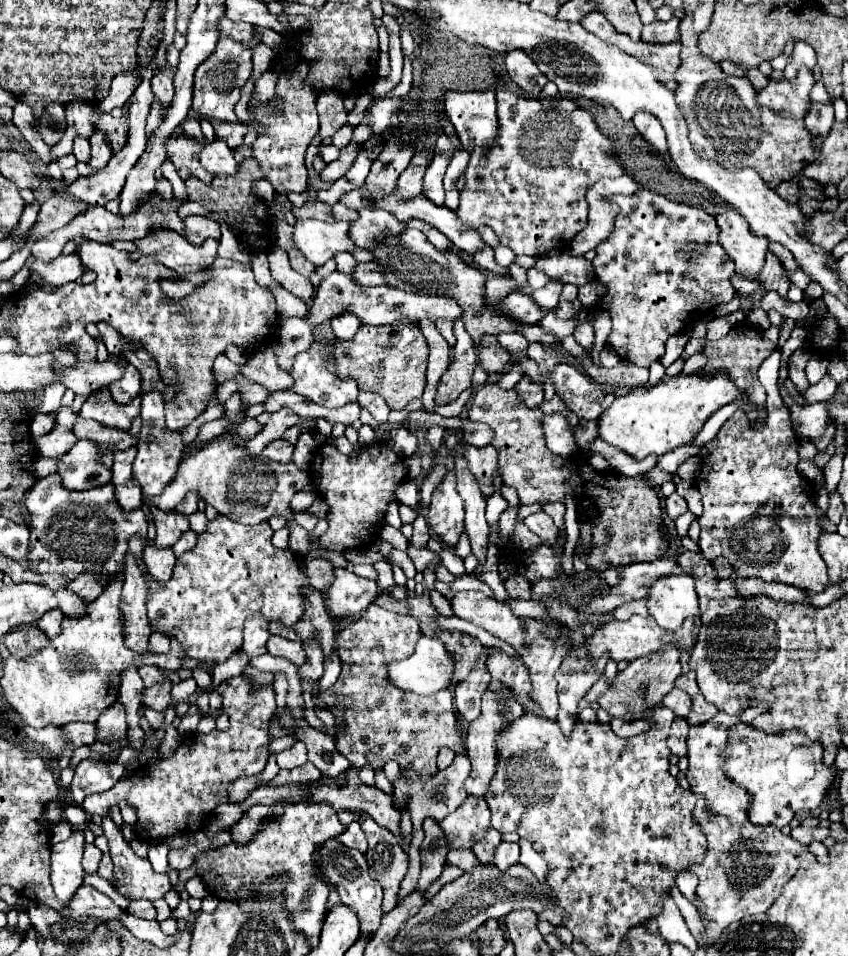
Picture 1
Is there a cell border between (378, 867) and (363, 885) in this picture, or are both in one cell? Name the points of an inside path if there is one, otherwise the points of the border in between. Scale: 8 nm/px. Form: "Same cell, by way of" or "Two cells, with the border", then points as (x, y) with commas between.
Two cells, with the border (365, 855), (369, 867), (369, 876), (377, 880), (383, 887), (382, 909), (384, 914)

